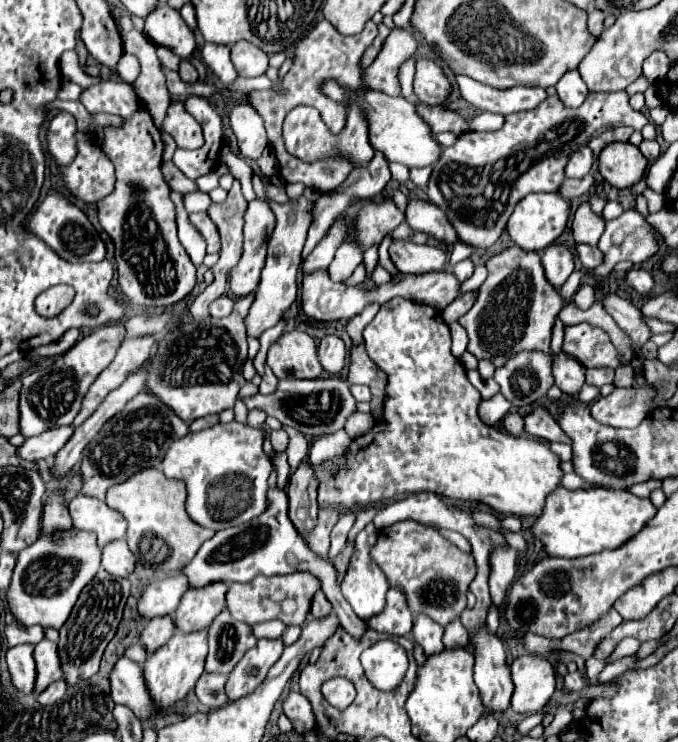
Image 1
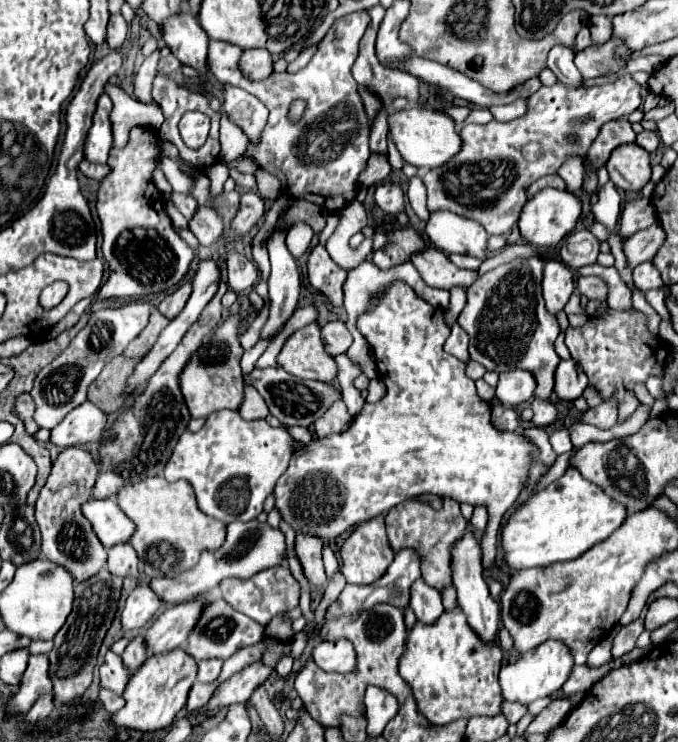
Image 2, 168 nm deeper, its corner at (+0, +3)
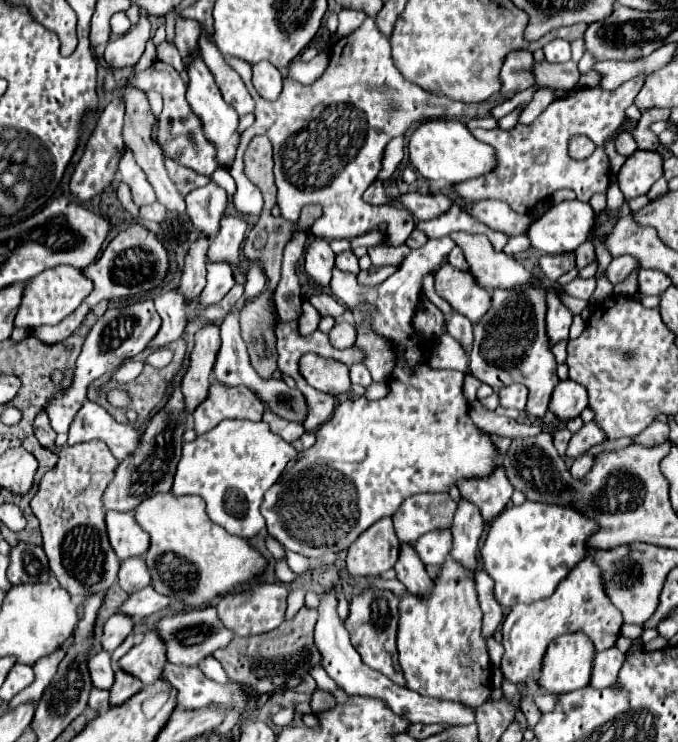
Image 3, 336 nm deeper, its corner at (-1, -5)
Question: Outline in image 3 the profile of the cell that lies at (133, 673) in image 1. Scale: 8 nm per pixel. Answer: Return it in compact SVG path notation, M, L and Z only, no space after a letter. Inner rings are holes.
M101 651L99 655L93 655L89 659L89 673L91 673L91 681L93 681L95 687L111 689L111 683L115 681L111 655L107 651Z

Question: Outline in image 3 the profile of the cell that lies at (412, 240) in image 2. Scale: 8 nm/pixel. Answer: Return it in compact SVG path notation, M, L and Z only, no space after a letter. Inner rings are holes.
M385 265L385 267L371 267L367 271L361 271L357 275L359 283L363 285L379 285L383 283L387 277L391 277L395 271L399 269L399 265Z

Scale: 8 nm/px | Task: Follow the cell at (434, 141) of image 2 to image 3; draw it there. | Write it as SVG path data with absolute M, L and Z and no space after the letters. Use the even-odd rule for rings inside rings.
M431 119L421 123L411 133L407 149L411 167L429 181L443 179L445 183L453 185L465 181L467 177L479 177L483 173L489 173L495 167L495 151L487 143L477 141L465 127L465 123L453 119Z

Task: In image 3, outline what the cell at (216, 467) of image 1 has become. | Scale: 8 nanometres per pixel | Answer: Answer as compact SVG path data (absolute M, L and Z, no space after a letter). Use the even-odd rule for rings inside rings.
M227 419L183 445L171 491L175 495L199 495L213 523L221 525L231 535L249 539L265 527L259 511L265 491L281 477L295 455L295 447L275 435L267 423Z

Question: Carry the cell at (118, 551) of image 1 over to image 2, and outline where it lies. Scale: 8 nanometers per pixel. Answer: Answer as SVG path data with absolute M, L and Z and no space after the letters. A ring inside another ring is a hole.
M130 543L114 545L108 551L108 571L118 577L138 577L138 555Z

